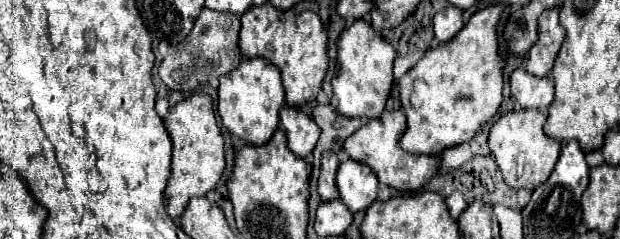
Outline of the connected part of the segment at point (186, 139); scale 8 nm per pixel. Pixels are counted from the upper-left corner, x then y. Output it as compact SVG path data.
M196 93L172 107L164 117L164 125L172 139L172 177L164 193L166 211L178 221L192 197L204 197L208 191L216 189L226 167L224 139L214 117L212 99L204 93Z

